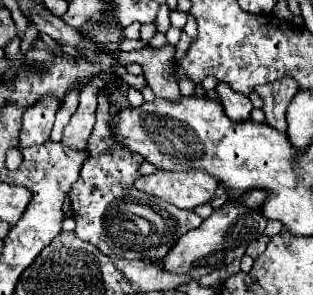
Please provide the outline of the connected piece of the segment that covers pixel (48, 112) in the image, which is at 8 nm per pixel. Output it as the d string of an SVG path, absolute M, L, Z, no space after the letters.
M42 100L42 104L34 104L34 108L26 108L20 146L46 142L52 132L56 110L58 104L54 104L54 100Z

